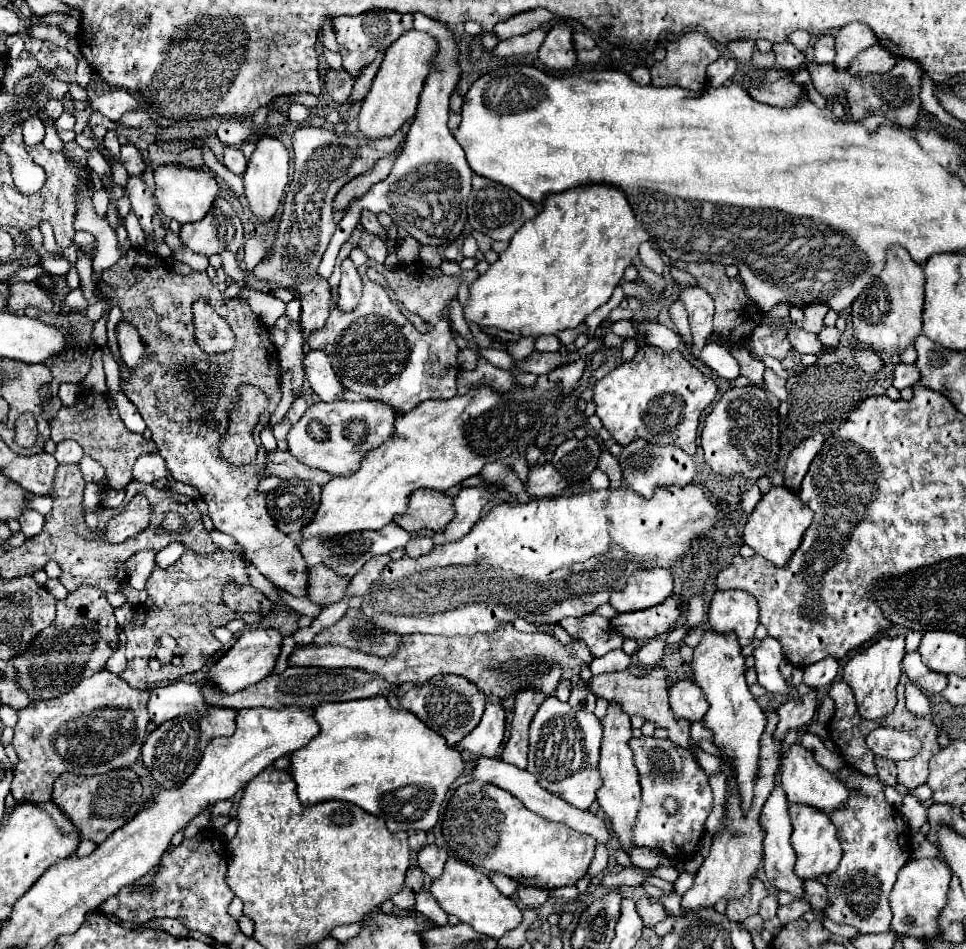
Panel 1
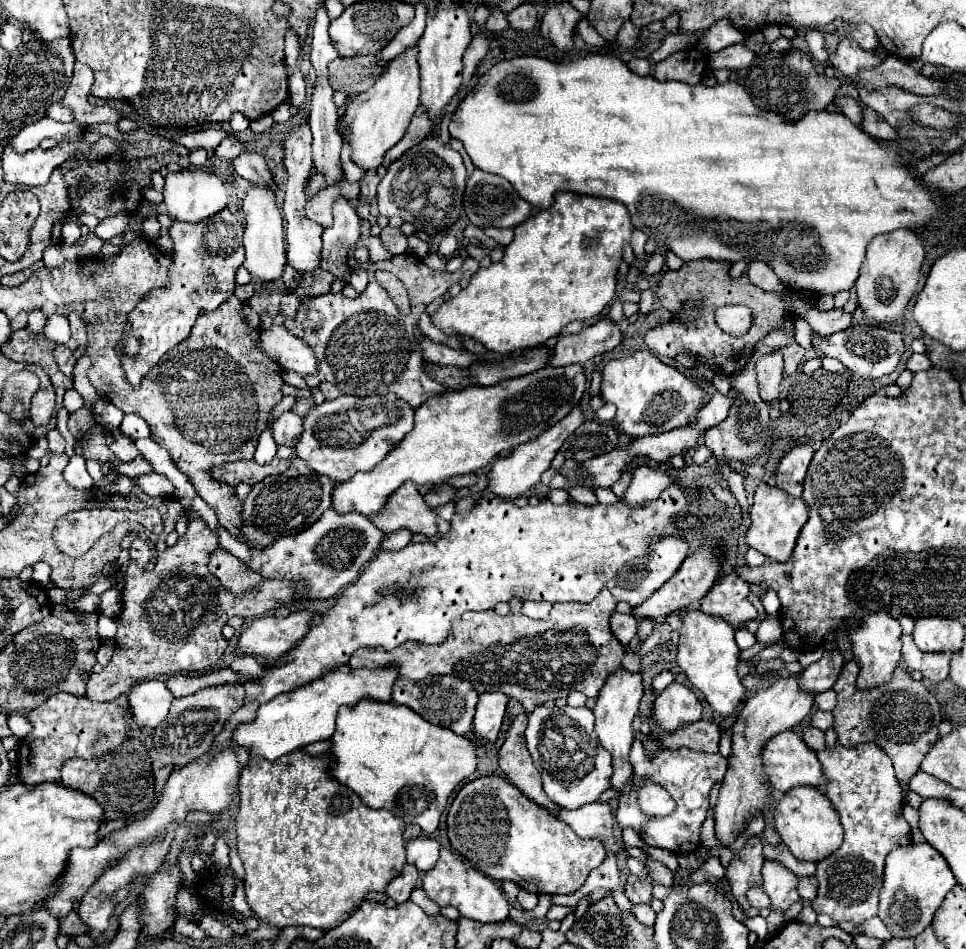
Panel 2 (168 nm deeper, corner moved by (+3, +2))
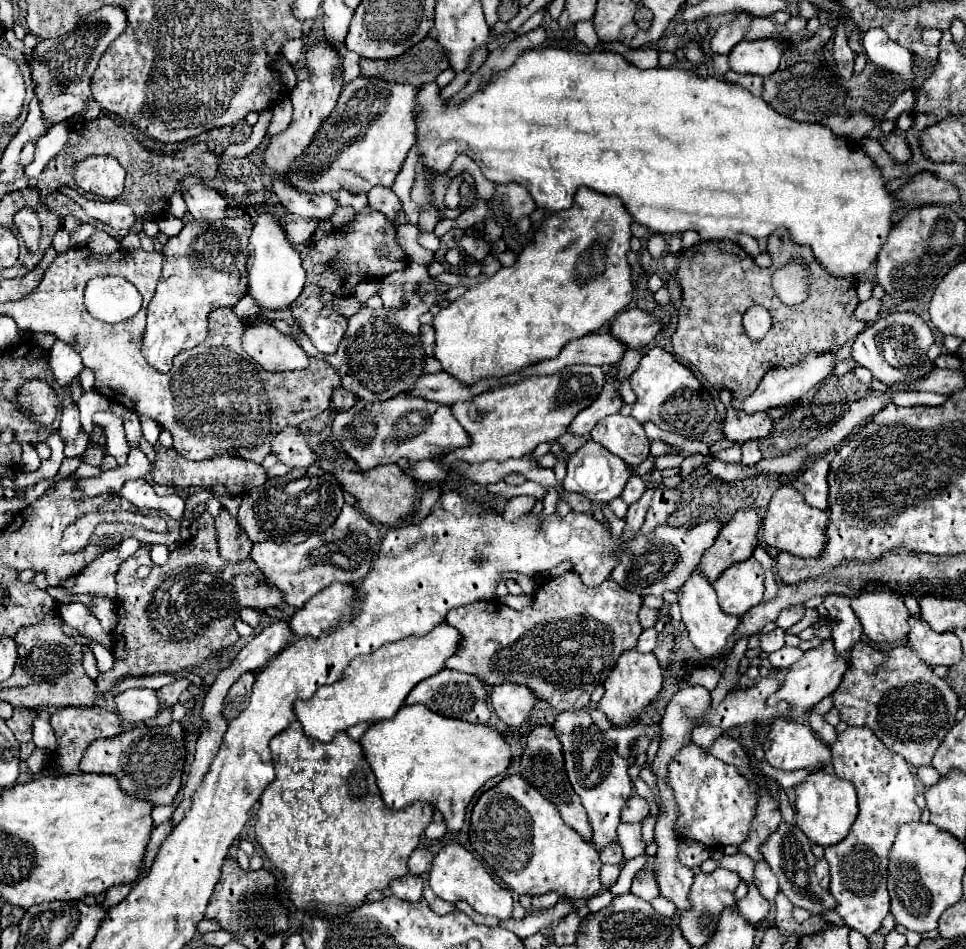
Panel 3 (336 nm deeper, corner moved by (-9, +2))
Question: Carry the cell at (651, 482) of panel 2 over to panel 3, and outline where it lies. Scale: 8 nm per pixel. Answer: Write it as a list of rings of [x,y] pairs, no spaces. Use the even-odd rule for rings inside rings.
[[[646,489],[646,493],[640,497],[640,501],[636,501],[628,507],[628,515],[624,519],[626,525],[624,525],[624,531],[620,535],[624,541],[634,539],[636,533],[640,531],[640,527],[644,523],[644,517],[646,517],[646,511],[648,511],[650,501],[652,501],[652,493],[654,493],[654,489]]]

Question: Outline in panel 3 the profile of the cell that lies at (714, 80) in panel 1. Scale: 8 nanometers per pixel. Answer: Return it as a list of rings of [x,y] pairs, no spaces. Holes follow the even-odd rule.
[[[756,39],[756,41],[740,41],[730,51],[730,69],[740,75],[772,75],[780,57],[790,49],[786,39]]]

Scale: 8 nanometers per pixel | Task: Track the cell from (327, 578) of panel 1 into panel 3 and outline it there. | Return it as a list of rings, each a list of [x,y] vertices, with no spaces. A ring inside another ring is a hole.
[[[204,511],[198,519],[198,533],[184,541],[178,549],[174,549],[164,565],[154,565],[150,559],[150,551],[140,547],[130,559],[120,565],[116,573],[116,595],[118,595],[118,625],[114,629],[114,667],[108,673],[102,673],[96,679],[98,693],[110,691],[122,677],[140,677],[140,675],[154,675],[154,673],[176,673],[176,671],[190,671],[210,659],[216,651],[222,651],[234,645],[238,639],[234,631],[234,621],[240,615],[242,607],[278,607],[282,595],[276,589],[264,585],[260,571],[250,561],[248,563],[228,563],[220,557],[218,551],[218,535],[214,529],[214,517]],[[140,565],[150,567],[150,575],[140,579],[136,569]],[[190,577],[198,577],[204,583],[190,583]]]

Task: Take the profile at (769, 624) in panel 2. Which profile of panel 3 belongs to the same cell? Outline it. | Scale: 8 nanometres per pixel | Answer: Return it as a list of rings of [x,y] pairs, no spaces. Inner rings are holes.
[[[792,605],[784,611],[780,611],[780,617],[778,617],[778,627],[782,629],[790,629],[794,623],[798,623],[800,619],[804,617],[804,605]]]

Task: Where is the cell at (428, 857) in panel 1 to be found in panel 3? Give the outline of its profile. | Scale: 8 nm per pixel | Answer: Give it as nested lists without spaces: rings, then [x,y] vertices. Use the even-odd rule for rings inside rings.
[[[416,849],[410,857],[408,857],[408,871],[414,875],[422,875],[428,871],[430,863],[432,863],[432,853],[430,851],[420,851]]]

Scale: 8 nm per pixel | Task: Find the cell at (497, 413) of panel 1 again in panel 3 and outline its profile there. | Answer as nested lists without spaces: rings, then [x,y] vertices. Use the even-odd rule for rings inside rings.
[[[572,365],[572,367],[566,367],[560,373],[554,373],[554,375],[532,375],[532,377],[526,377],[526,379],[514,383],[514,385],[502,385],[502,387],[488,389],[488,391],[476,395],[468,403],[456,403],[452,407],[452,413],[458,419],[458,423],[468,431],[468,435],[472,437],[472,445],[468,449],[456,449],[456,451],[452,451],[440,463],[446,465],[446,467],[452,467],[452,465],[456,465],[460,461],[464,461],[464,463],[482,463],[482,461],[488,461],[488,459],[494,459],[494,461],[506,461],[510,457],[520,459],[524,453],[534,451],[540,443],[550,443],[556,437],[560,437],[562,433],[566,433],[566,429],[572,423],[572,419],[582,409],[592,405],[592,401],[600,395],[600,391],[604,387],[604,377],[606,375],[604,375],[602,367]],[[470,403],[474,403],[474,407],[484,415],[482,421],[472,421],[468,417],[468,405]]]

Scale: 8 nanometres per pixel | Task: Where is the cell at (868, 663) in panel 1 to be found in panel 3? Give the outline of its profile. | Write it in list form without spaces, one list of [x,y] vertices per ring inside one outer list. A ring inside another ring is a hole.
[[[876,583],[874,589],[860,589],[860,595],[852,599],[852,609],[864,627],[864,635],[878,645],[894,647],[906,639],[908,609],[900,593],[886,585]]]

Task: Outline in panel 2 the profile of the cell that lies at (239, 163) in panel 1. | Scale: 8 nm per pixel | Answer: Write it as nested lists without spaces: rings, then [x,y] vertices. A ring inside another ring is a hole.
[[[246,151],[232,159],[232,169],[236,175],[244,177],[246,181],[272,181],[272,175],[268,173],[268,165],[260,153]]]

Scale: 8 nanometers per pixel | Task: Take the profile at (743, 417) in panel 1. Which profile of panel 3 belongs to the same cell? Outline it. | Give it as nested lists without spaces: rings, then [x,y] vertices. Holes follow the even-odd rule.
[[[718,390],[717,396],[723,402],[726,409],[724,419],[724,433],[732,441],[748,441],[748,439],[762,439],[772,431],[770,417],[760,411],[746,415],[744,411],[736,411],[731,404],[730,393],[726,390]]]

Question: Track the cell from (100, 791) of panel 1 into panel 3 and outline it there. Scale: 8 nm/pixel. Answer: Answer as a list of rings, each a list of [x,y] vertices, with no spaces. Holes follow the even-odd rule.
[[[172,721],[168,727],[134,727],[116,737],[96,739],[80,761],[84,773],[112,773],[118,777],[126,793],[144,797],[154,805],[170,805],[182,785],[182,769],[186,761],[184,725]]]

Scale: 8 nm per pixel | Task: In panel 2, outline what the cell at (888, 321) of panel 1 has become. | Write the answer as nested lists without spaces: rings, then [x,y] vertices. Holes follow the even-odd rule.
[[[896,229],[892,233],[878,235],[870,241],[866,259],[860,269],[860,277],[856,281],[858,305],[870,325],[892,329],[892,325],[906,315],[906,309],[918,287],[922,259],[924,247],[914,231]]]

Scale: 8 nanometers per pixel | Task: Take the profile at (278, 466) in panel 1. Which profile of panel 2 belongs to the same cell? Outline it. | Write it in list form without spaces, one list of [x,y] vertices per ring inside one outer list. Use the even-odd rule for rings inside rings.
[[[274,457],[274,461],[266,463],[266,465],[260,465],[254,459],[252,461],[234,461],[234,463],[214,467],[212,475],[214,475],[214,479],[224,481],[228,485],[238,485],[238,483],[256,485],[268,475],[284,473],[290,465],[292,465],[292,459],[280,459],[280,457]]]

